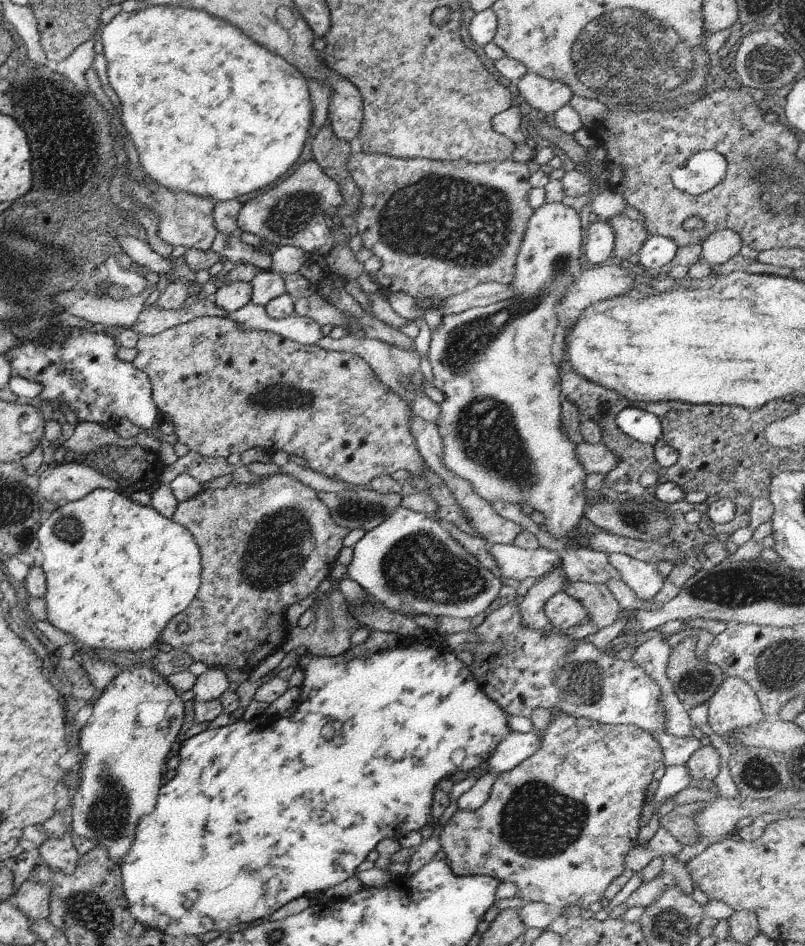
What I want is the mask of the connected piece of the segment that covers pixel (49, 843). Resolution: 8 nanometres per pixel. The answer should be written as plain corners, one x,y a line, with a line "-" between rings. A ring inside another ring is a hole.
46,836
46,840
39,847
39,852
50,869
64,871
67,874
73,874
80,864
80,852
76,850
71,836
60,840
55,838
49,840

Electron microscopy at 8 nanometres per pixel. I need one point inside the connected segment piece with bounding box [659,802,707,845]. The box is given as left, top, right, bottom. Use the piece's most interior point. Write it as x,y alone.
679,823

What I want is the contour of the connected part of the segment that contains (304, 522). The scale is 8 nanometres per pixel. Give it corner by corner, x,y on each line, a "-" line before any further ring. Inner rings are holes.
280,474
268,476
268,478
264,478
258,484
238,484
234,482
227,488
222,488
222,490
210,488
201,490
194,498
179,502
171,520
184,526
192,534
196,544
198,544
200,560
202,560
202,580
200,580
200,588
196,592
196,598
192,600
192,604
186,610
180,612
180,614
176,614
170,620
170,624
166,624
164,630
160,630
160,636
158,636
159,646
176,646
176,649
187,652
188,656
192,657
192,660
201,661
209,667
221,669
222,671
234,667
250,672
260,662
282,650
289,628
288,623
285,622
288,608
310,597
312,592
316,590
316,586
320,584
320,580
328,578
332,566
337,562
337,558
343,548
343,541
350,532
348,528
339,526
335,520
332,520
330,510
318,498
316,491
312,490
309,486
304,486
302,482
293,477
-
179,622
184,622
188,625
186,632
178,632

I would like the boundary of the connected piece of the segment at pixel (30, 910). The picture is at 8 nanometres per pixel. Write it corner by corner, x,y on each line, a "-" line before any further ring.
28,879
14,891
11,902
24,912
30,923
38,920
48,920
50,914
50,882
44,884

